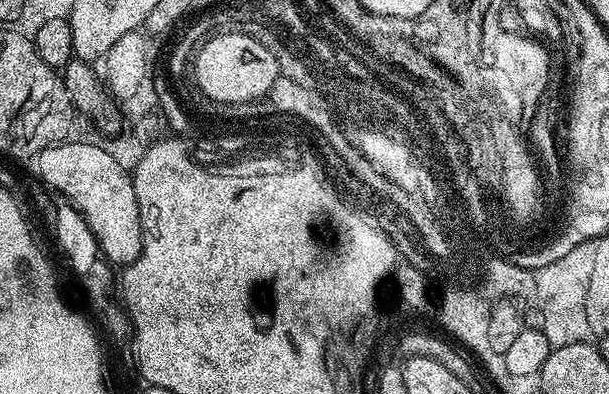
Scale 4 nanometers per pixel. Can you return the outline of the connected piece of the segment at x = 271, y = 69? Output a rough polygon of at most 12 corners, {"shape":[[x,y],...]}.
{"shape":[[218,38],[192,67],[210,101],[265,96],[280,77],[261,42]]}

